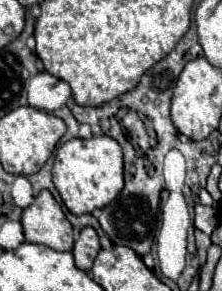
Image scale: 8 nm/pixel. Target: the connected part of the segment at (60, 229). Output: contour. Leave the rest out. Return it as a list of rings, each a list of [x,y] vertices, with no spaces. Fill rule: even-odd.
[[[42,190],[22,214],[24,236],[28,242],[44,244],[54,250],[72,250],[74,230],[62,206],[48,190]]]

